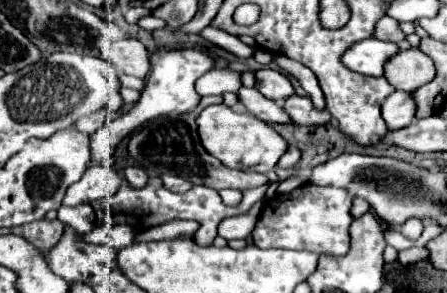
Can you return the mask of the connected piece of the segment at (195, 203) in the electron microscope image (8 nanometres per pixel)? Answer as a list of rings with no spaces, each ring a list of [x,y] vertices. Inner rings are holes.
[[[119,176],[117,192],[113,196],[105,198],[105,200],[91,203],[91,206],[97,214],[97,222],[104,221],[104,223],[115,222],[116,224],[129,225],[141,223],[143,228],[149,228],[149,226],[163,224],[163,222],[169,222],[169,220],[195,220],[195,222],[199,222],[199,230],[193,234],[193,242],[199,244],[199,246],[211,246],[215,236],[217,236],[219,222],[229,218],[229,216],[237,216],[237,214],[247,212],[255,202],[263,200],[265,190],[267,190],[267,184],[257,188],[257,190],[245,190],[241,204],[231,208],[231,206],[225,206],[221,202],[221,196],[217,194],[217,190],[209,190],[207,186],[193,186],[191,190],[187,190],[183,194],[175,194],[175,192],[169,192],[163,186],[161,178],[157,178],[157,176],[149,178],[149,182],[143,188],[133,188],[123,176]]]

